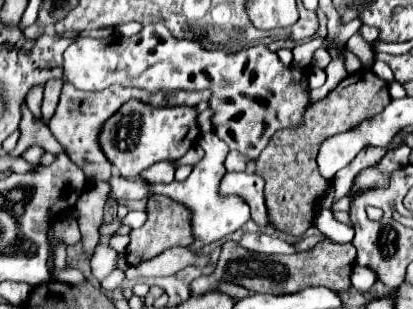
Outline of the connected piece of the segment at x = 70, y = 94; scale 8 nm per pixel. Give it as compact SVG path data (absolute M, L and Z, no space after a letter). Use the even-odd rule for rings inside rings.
M69 82L63 84L61 100L59 100L59 106L57 106L57 112L55 112L53 120L49 122L49 130L53 132L57 142L63 146L65 154L85 172L87 180L91 180L91 182L109 180L109 176L113 172L113 166L105 158L105 154L101 152L101 148L97 144L97 138L99 138L103 122L109 116L113 116L117 112L117 108L121 108L121 104L125 104L131 98L137 98L137 100L149 102L149 104L157 104L157 100L155 100L157 96L153 96L151 92L139 90L139 88L113 86L113 88L105 88L101 92L83 92L83 90L75 90Z

